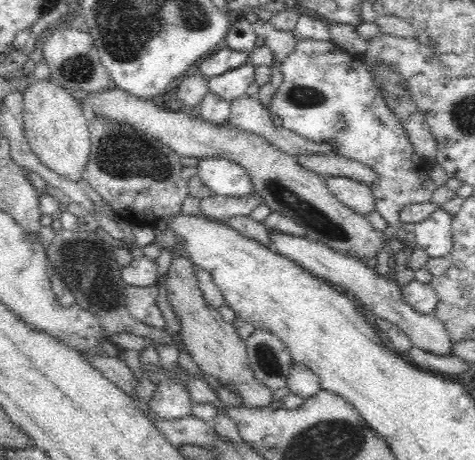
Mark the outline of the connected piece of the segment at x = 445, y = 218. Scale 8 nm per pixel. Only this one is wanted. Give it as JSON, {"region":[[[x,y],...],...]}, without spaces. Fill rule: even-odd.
{"region":[[[437,209],[427,220],[418,224],[403,224],[401,229],[406,234],[411,232],[416,237],[416,247],[424,250],[430,258],[443,258],[450,255],[453,248],[453,239],[451,238],[451,223],[453,217],[444,209]]]}

